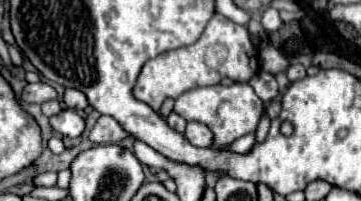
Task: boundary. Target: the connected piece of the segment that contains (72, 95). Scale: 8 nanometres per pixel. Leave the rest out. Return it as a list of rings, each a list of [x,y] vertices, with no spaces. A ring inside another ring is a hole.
[[[65,89],[63,103],[65,103],[67,109],[85,109],[89,105],[87,97],[81,91],[77,91],[77,89]]]

